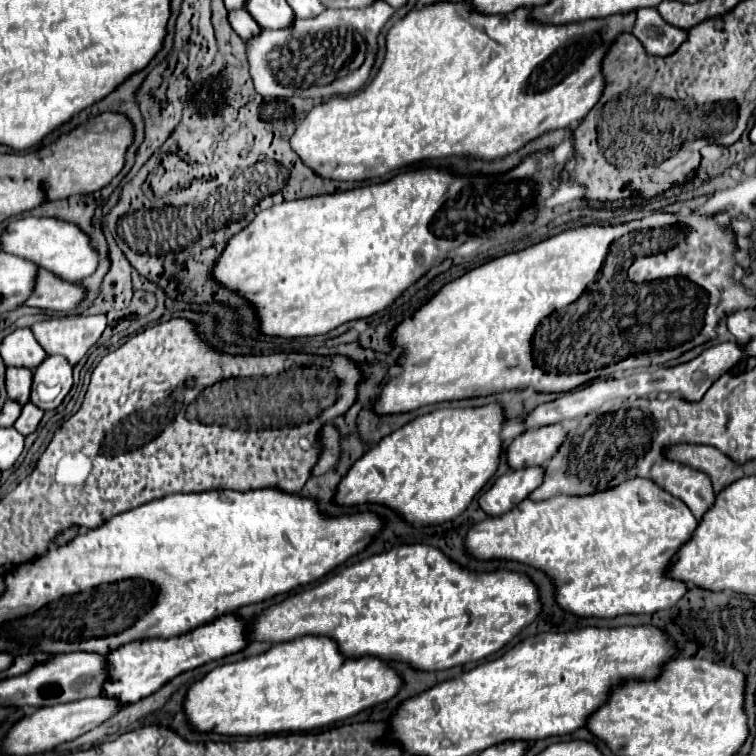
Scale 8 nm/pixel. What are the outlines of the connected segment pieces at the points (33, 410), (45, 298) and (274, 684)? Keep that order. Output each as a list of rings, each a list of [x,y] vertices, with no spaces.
[[[24,404],[22,414],[20,414],[20,418],[16,420],[14,426],[16,426],[18,432],[22,432],[24,436],[28,436],[28,434],[32,434],[32,432],[38,428],[42,416],[44,416],[44,410],[40,410],[40,408],[34,406],[34,404]]]
[[[40,270],[36,280],[36,290],[26,302],[28,306],[36,308],[48,308],[48,310],[74,310],[80,302],[84,302],[88,296],[88,290],[80,282],[66,282],[60,280],[56,274],[50,274],[50,270]]]
[[[298,638],[298,642],[274,644],[268,652],[224,664],[208,672],[188,690],[184,708],[188,720],[202,732],[220,732],[228,736],[258,736],[278,732],[308,732],[346,720],[366,708],[386,702],[398,694],[404,678],[380,658],[342,658],[330,638]]]

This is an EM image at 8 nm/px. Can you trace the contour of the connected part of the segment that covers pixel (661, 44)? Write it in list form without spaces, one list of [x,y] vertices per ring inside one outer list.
[[[646,8],[638,10],[634,36],[644,44],[648,54],[670,56],[688,38],[688,30],[678,30],[678,26],[662,22],[656,8]]]

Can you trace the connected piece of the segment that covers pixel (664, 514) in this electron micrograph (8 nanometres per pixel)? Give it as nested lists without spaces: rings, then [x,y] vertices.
[[[632,478],[606,492],[588,496],[554,496],[548,500],[522,500],[516,508],[502,516],[486,518],[470,528],[466,548],[472,556],[490,560],[506,558],[532,564],[548,572],[556,584],[556,602],[578,616],[614,618],[622,614],[652,614],[668,610],[686,592],[688,584],[666,576],[672,556],[680,550],[690,534],[698,528],[692,510],[670,492],[662,490],[654,480]]]

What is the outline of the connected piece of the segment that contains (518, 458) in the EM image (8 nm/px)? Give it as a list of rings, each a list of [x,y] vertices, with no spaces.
[[[562,424],[526,430],[508,446],[508,464],[514,470],[528,466],[546,466],[546,462],[550,462],[554,456],[554,450],[562,446],[562,438],[566,438]]]

